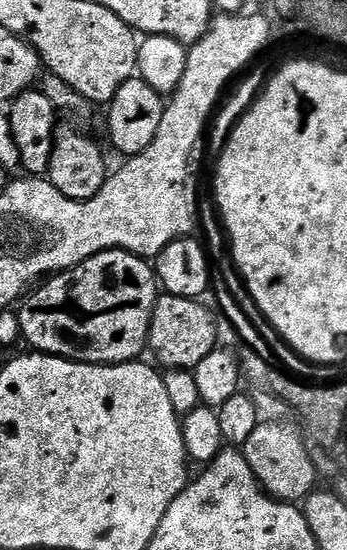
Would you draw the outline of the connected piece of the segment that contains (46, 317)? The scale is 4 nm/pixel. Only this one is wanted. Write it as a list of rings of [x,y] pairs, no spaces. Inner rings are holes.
[[[108,249],[75,267],[64,269],[62,273],[52,274],[37,288],[19,305],[21,337],[29,340],[36,352],[51,357],[66,357],[68,361],[83,361],[86,365],[133,363],[140,358],[137,356],[141,352],[146,352],[151,315],[159,296],[154,266],[146,258],[122,249]]]

